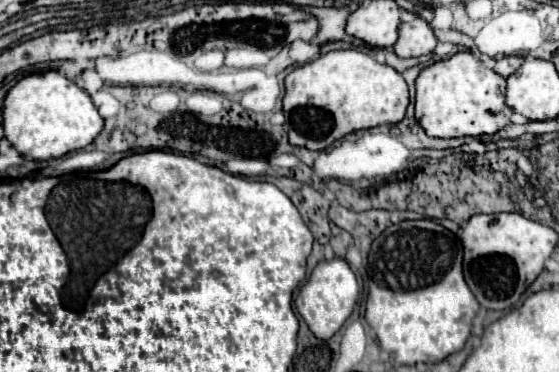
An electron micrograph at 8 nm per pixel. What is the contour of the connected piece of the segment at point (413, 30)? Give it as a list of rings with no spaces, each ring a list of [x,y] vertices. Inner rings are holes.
[[[417,16],[411,22],[403,22],[399,28],[399,40],[393,46],[395,54],[401,58],[411,58],[411,56],[423,56],[431,54],[437,46],[437,38],[433,28]]]

